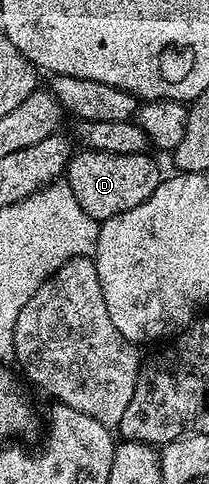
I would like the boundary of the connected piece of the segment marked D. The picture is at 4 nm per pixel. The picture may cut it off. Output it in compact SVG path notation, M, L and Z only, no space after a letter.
M80 149L68 162L66 182L74 193L74 201L82 205L82 209L91 219L103 221L110 217L118 217L118 213L126 213L126 209L134 209L134 205L142 205L154 189L158 189L162 172L156 168L151 154L145 153L106 153L91 149Z

